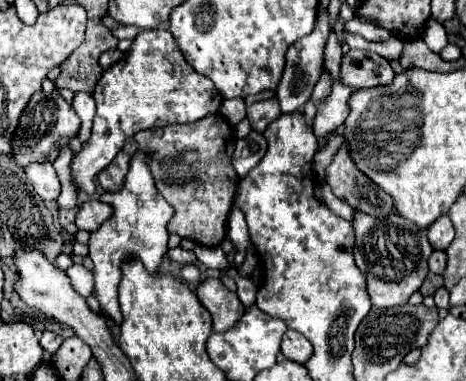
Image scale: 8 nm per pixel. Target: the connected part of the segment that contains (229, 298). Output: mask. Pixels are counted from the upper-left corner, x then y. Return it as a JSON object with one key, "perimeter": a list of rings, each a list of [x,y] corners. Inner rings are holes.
{"perimeter":[[[206,279],[198,285],[198,299],[212,313],[214,331],[228,331],[244,315],[244,307],[236,293],[228,291],[220,279]]]}

